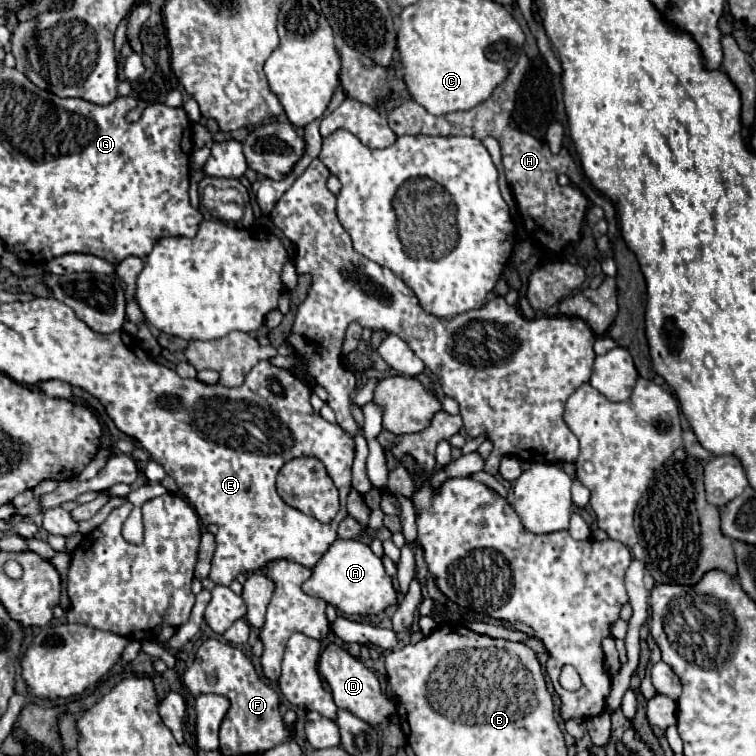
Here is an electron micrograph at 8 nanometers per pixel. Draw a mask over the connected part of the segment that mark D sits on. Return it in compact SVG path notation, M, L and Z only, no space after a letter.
M329 645L319 659L319 673L325 677L325 681L331 687L335 705L339 709L347 709L349 713L355 713L355 717L367 721L371 727L383 725L389 721L389 717L395 713L395 705L391 699L387 699L381 693L381 685L373 671L369 671L359 659L351 657L347 651L343 651L339 645Z

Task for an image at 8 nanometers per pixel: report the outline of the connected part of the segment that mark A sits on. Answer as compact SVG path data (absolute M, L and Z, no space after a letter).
M337 539L311 569L311 577L301 585L301 589L311 597L327 601L345 615L375 615L397 601L393 579L385 573L381 559L373 555L369 545L357 539Z

